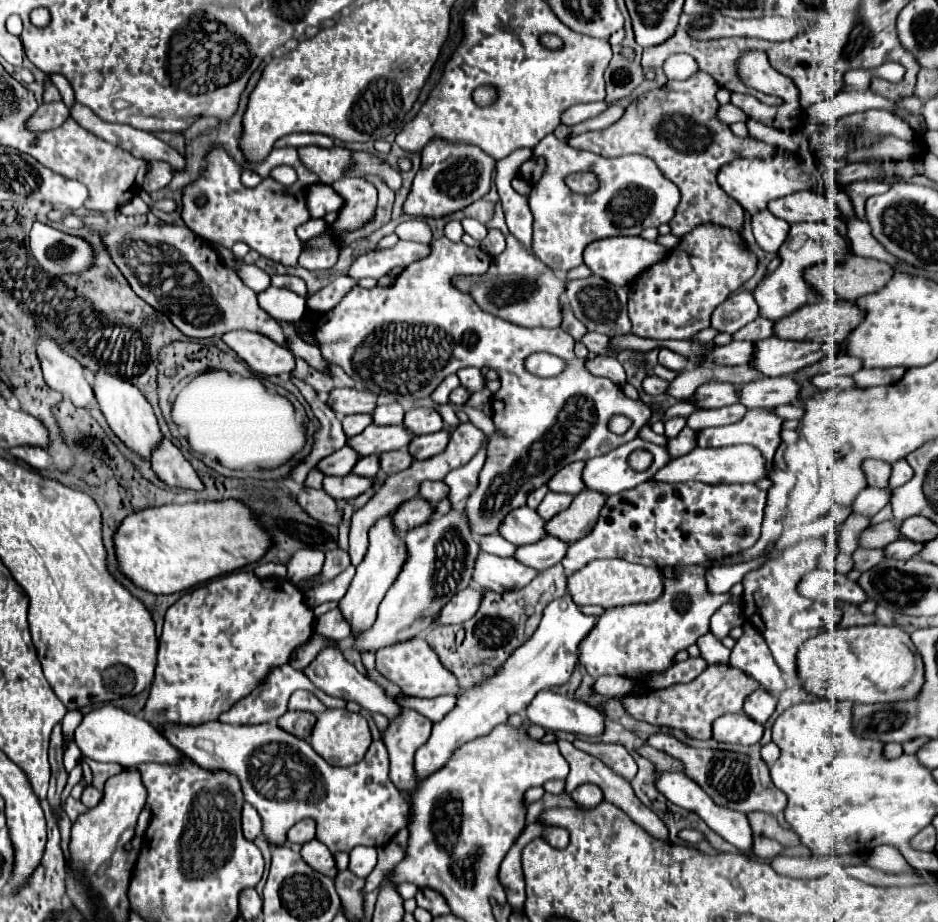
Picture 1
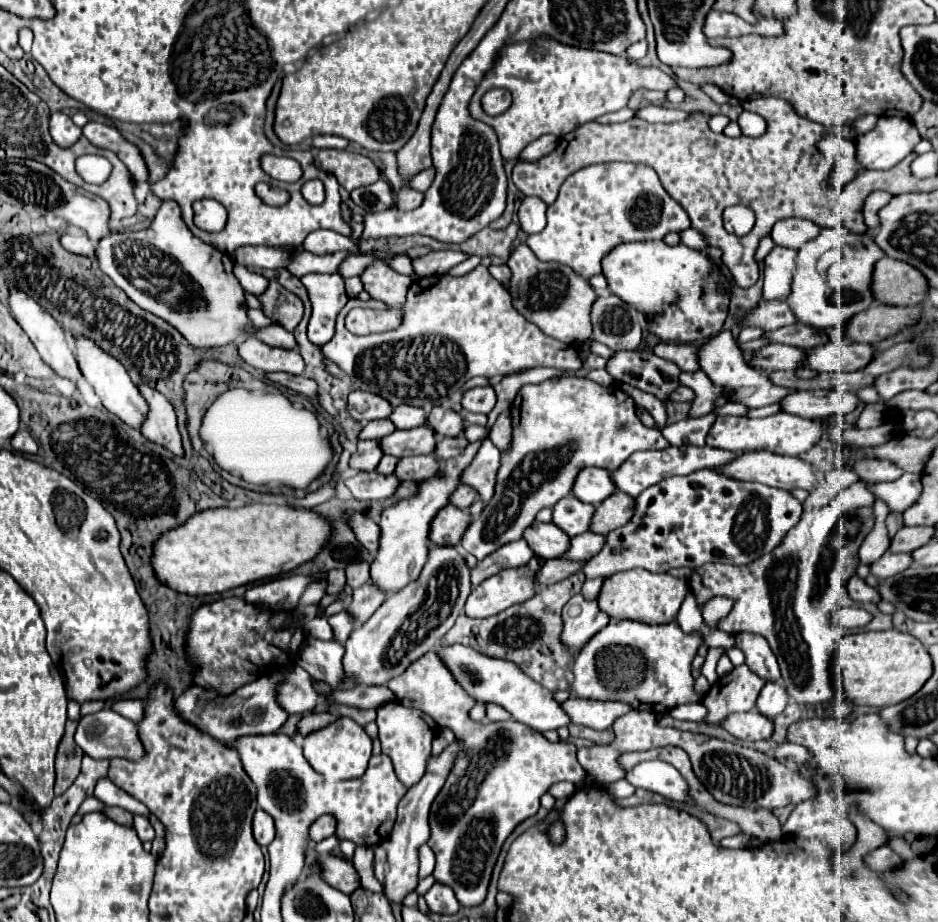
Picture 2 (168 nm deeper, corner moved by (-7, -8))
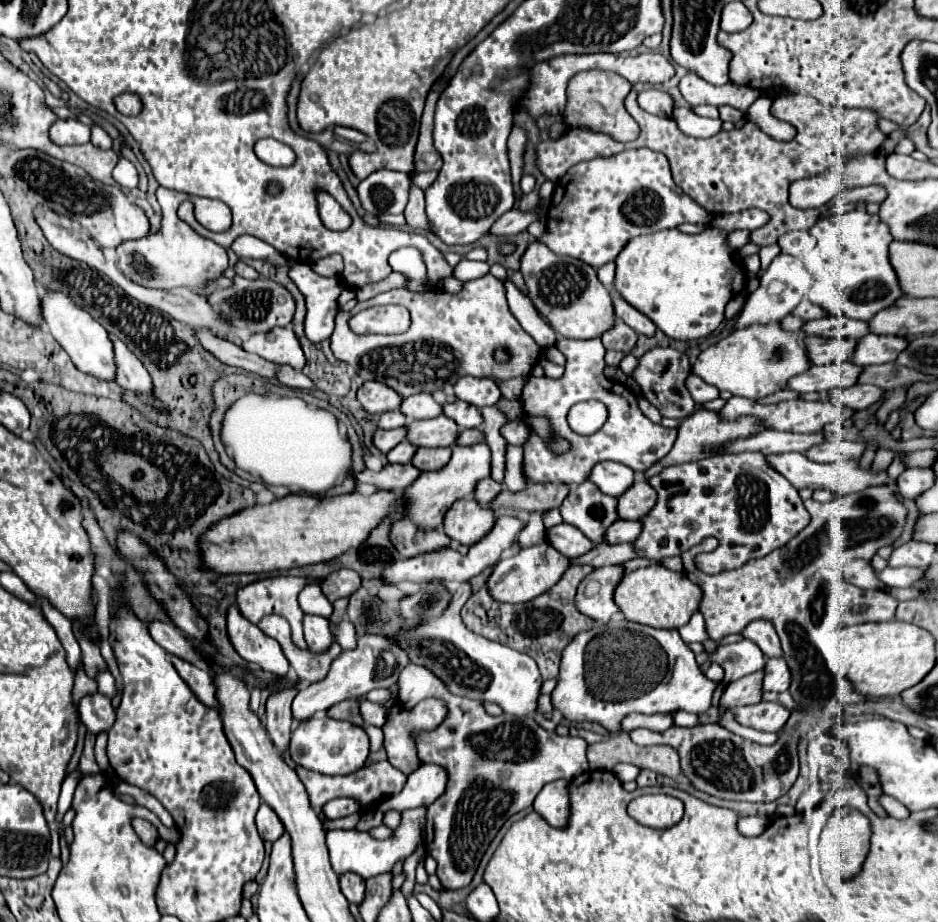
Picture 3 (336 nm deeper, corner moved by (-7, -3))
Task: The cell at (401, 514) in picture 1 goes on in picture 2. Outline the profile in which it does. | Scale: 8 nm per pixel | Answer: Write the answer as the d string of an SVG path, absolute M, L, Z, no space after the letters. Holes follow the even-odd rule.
M444 506L430 522L430 542L438 546L454 546L460 542L460 534L464 534L470 516L456 506Z

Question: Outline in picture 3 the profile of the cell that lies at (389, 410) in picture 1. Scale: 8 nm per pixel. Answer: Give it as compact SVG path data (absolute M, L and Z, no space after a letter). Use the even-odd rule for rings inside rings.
M418 393L418 395L406 397L402 401L400 411L408 419L434 419L434 417L442 415L442 405L436 403L430 393Z

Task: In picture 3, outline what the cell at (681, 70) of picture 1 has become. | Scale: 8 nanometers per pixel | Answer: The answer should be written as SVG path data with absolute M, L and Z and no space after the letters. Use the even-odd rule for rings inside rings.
M728 105L720 106L718 108L720 113L720 119L724 121L731 121L733 123L737 123L743 117L743 113L730 107Z

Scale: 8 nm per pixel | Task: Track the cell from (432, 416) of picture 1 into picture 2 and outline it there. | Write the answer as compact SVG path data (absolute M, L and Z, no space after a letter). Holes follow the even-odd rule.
M440 406L432 408L426 422L438 436L458 436L464 430L464 420L454 410L444 410Z

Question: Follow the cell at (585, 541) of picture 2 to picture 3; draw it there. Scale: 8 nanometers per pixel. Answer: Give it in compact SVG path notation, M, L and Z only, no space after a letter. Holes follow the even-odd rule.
M620 519L608 529L608 541L606 543L628 543L636 541L642 531L642 521L626 521Z

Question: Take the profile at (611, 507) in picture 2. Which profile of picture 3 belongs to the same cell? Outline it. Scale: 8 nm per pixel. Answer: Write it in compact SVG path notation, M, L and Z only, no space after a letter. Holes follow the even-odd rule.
M636 481L628 493L618 497L620 519L642 519L656 505L656 491L648 481Z

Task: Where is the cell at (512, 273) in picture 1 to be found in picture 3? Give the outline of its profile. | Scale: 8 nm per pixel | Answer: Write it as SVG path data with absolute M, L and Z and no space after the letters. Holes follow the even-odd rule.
M534 241L522 255L520 271L524 275L528 297L532 299L534 307L548 319L548 323L556 333L560 333L560 337L594 339L614 327L614 307L610 291L600 283L596 269L588 263L556 255L542 241Z

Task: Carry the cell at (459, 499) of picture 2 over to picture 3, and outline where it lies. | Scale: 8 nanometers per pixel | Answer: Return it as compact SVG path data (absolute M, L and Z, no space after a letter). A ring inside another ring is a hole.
M488 477L488 479L480 481L480 485L476 487L474 497L476 497L476 501L480 501L480 505L490 505L502 489L504 489L504 483L498 483L498 481Z

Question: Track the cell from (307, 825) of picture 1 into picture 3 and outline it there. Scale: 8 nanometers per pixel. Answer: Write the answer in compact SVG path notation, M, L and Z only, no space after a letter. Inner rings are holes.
M338 797L338 799L332 799L328 801L322 811L326 813L328 819L338 819L338 817L346 817L346 815L352 815L352 813L358 813L360 809L360 803L352 797Z

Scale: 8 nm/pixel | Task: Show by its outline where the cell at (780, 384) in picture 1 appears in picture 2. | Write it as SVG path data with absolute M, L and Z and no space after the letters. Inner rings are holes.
M804 390L788 394L780 400L782 412L796 414L802 418L828 418L832 414L846 416L858 406L854 394L844 394L840 390Z

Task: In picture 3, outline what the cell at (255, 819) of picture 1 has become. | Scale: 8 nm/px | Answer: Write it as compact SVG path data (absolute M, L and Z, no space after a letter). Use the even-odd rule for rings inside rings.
M262 803L260 809L258 809L256 825L258 825L260 837L262 837L264 841L270 841L270 843L274 843L274 841L276 841L278 837L282 837L284 831L286 831L284 825L282 825L282 821L280 821L280 817L276 817L274 809L268 807L266 803Z

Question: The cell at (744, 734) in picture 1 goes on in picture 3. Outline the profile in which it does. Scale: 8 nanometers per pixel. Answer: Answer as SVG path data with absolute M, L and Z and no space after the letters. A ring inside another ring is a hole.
M760 701L744 709L732 709L732 713L736 713L736 719L740 719L746 727L774 733L778 733L790 717L790 711L784 705L770 701Z

